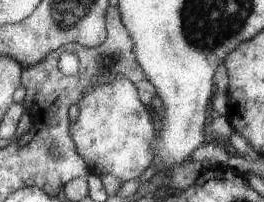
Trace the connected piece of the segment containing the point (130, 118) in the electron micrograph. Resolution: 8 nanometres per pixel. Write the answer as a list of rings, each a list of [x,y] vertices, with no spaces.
[[[115,78],[113,82],[97,84],[83,92],[77,108],[77,122],[69,126],[69,132],[91,174],[111,174],[121,184],[139,178],[141,172],[151,164],[155,132],[151,126],[151,116],[139,98],[137,86],[127,78]]]

